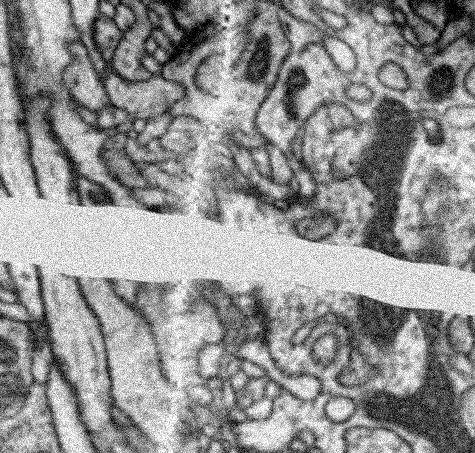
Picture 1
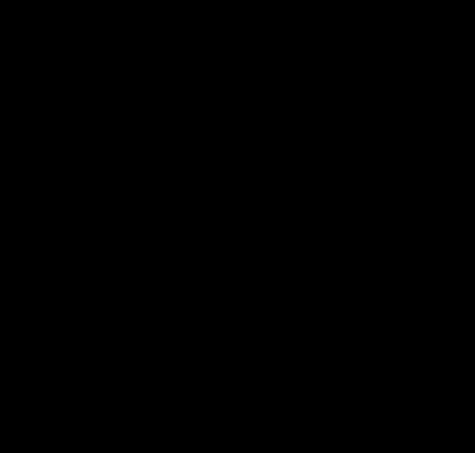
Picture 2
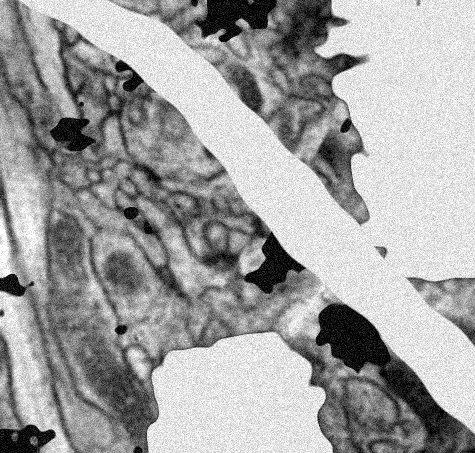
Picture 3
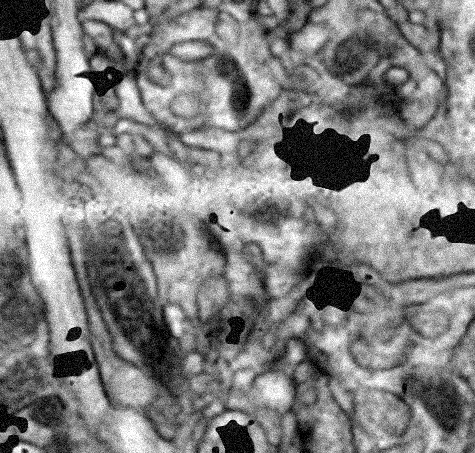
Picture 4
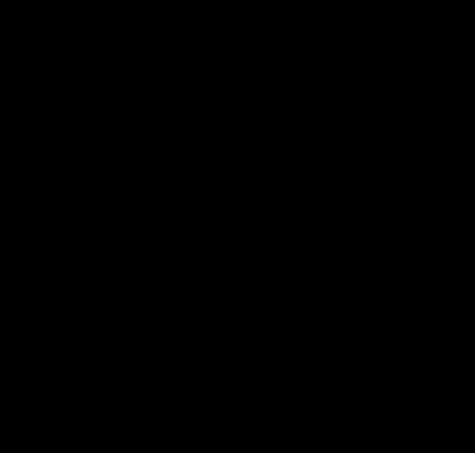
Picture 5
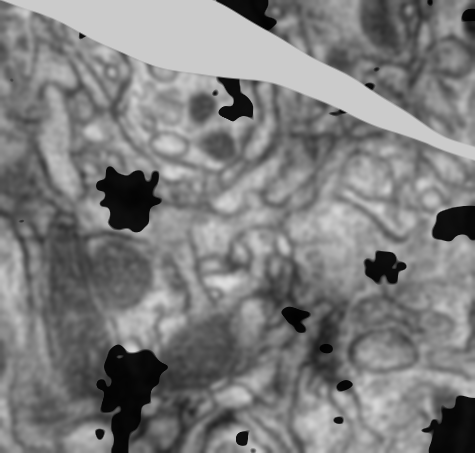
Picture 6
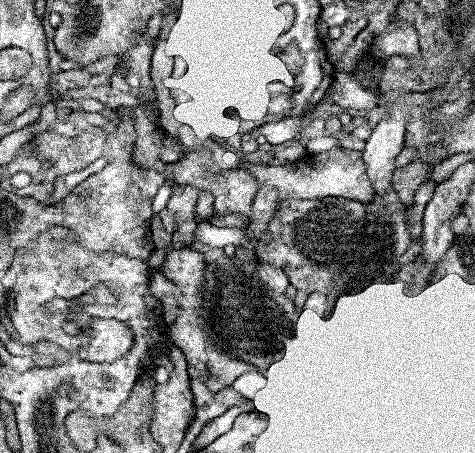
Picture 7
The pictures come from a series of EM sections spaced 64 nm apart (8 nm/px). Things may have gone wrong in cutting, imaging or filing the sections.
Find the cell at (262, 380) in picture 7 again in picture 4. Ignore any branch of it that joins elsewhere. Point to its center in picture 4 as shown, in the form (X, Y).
(243, 379)

